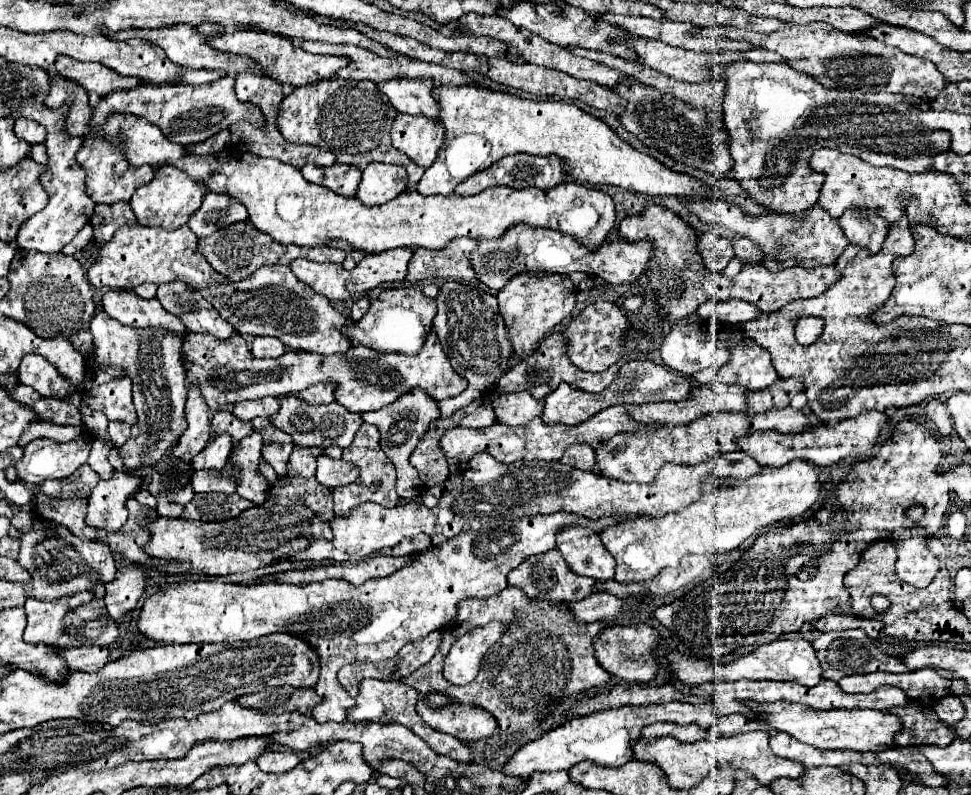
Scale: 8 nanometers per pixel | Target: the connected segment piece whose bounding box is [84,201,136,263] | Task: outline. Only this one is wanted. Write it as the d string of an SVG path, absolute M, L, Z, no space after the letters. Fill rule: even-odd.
M118 201L112 205L96 205L94 215L90 217L94 235L84 249L84 257L88 259L88 263L96 261L96 257L100 255L100 247L112 239L116 229L120 229L122 225L134 225L134 223L136 223L136 217L132 215L130 203L126 201Z

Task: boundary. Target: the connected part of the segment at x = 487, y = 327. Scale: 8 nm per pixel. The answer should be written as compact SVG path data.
M448 281L440 287L436 303L438 303L438 313L434 317L436 335L452 367L458 371L460 377L468 381L468 387L460 395L438 403L442 417L450 417L454 411L462 409L476 397L482 397L498 383L498 379L506 373L510 365L512 343L508 341L508 329L498 311L498 301L494 295L478 287Z

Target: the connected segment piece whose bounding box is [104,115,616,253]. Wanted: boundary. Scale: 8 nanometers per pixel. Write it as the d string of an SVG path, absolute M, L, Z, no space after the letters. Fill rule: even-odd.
M112 115L104 125L104 137L112 143L118 139L118 143L124 145L126 159L136 167L172 163L186 169L192 179L204 181L212 191L224 191L226 195L236 197L246 205L252 225L282 245L314 247L326 245L328 239L344 239L352 249L366 253L380 253L396 247L444 249L448 241L458 237L496 239L510 225L524 221L532 227L552 227L568 233L582 245L592 245L596 249L600 241L606 241L616 219L610 195L574 181L560 183L548 191L536 187L490 187L472 197L424 197L410 189L384 205L366 207L356 197L340 197L324 187L308 183L296 167L276 159L264 159L250 153L232 153L232 157L226 157L224 153L206 157L184 155L184 147L168 141L156 125L132 115Z

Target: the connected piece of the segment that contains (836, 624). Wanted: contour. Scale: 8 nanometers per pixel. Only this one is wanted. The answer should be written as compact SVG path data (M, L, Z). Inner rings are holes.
M826 615L816 621L816 629L826 631L846 631L846 629L860 629L862 627L860 617L848 617L848 615Z

